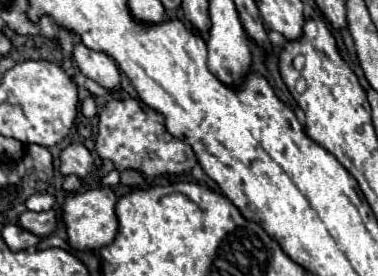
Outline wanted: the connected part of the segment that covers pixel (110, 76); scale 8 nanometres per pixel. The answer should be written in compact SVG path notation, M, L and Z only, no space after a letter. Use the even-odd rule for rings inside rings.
M82 42L74 44L72 56L84 76L92 78L94 82L98 82L108 90L120 92L120 72L110 56L106 56L104 52L94 52L86 48Z

